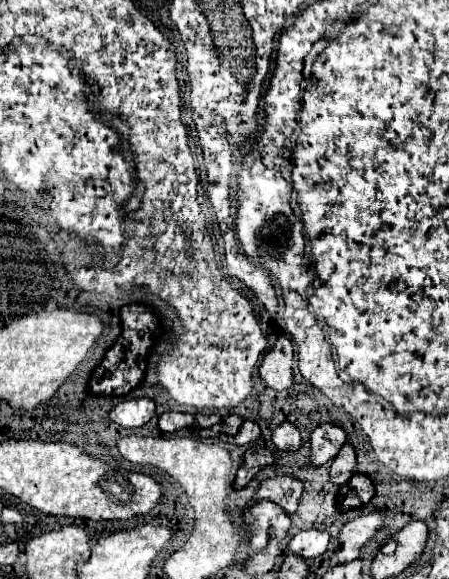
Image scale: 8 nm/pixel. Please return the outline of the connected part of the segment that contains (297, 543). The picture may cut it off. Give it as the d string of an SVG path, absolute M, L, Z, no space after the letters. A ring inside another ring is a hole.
M310 529L310 531L300 531L298 535L294 535L288 547L292 553L304 559L312 559L312 557L324 555L330 541L332 541L332 535L328 535L328 531Z

